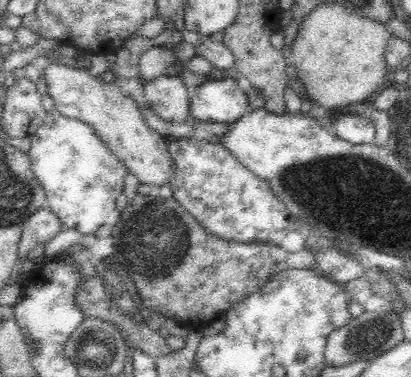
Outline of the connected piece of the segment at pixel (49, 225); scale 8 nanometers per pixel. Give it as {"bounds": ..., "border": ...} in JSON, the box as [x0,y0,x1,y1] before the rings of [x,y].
{"bounds":[16,207,65,262],"border":[[[48,207],[39,208],[32,213],[28,220],[24,221],[22,227],[16,254],[19,262],[26,260],[29,252],[34,250],[37,245],[47,244],[56,234],[65,229],[60,219]]]}

